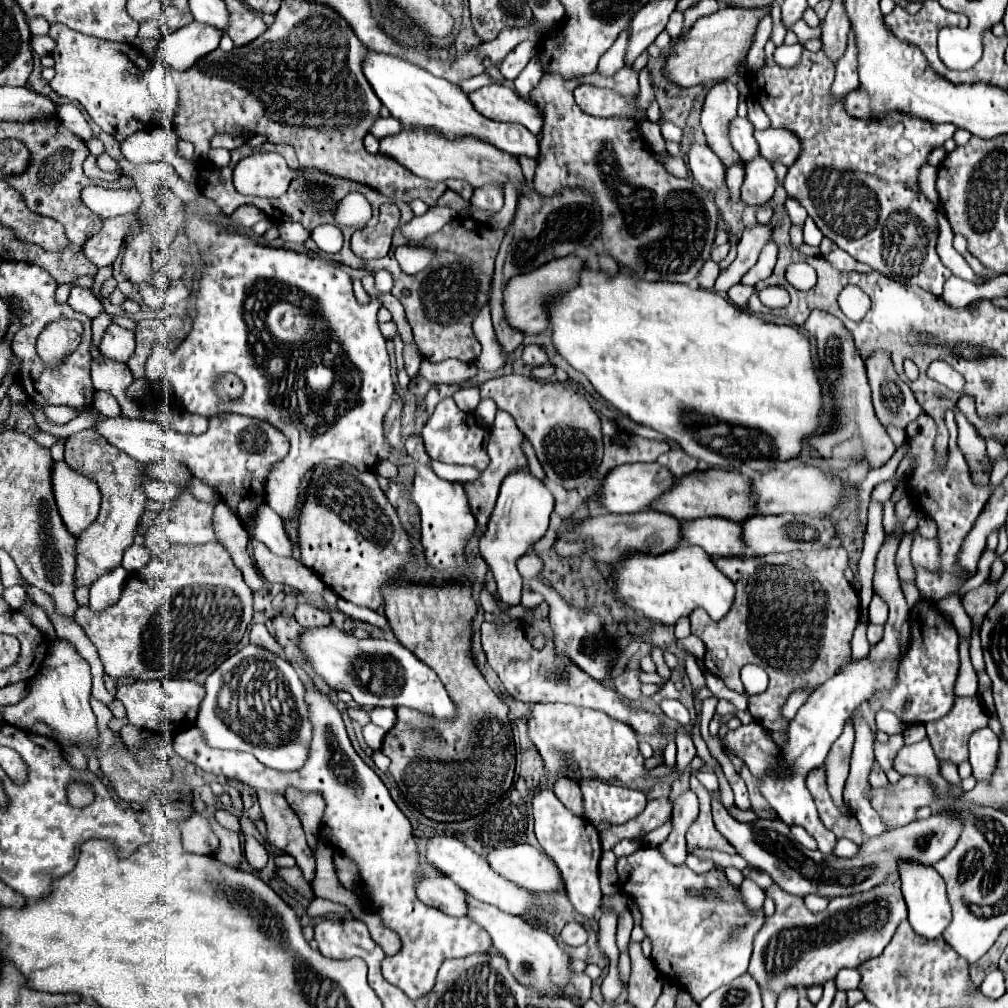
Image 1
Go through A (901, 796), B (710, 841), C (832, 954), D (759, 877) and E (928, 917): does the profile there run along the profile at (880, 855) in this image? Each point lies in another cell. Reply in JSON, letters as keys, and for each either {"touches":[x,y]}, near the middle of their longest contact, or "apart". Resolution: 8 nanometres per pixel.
{"A":{"touches":[902,825]},"B":{"touches":[718,829]},"C":{"touches":[866,889]},"D":{"touches":[763,871]},"E":{"touches":[911,861]}}

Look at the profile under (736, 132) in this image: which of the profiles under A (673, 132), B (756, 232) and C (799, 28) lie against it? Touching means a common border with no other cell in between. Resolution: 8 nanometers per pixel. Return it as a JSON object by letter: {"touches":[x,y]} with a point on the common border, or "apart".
{"A":"apart","B":"apart","C":"apart"}

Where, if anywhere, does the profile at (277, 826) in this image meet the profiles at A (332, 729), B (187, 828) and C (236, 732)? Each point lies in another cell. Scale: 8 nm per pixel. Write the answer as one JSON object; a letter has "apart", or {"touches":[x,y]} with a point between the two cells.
{"A":{"touches":[270,790]},"B":"apart","C":"apart"}

